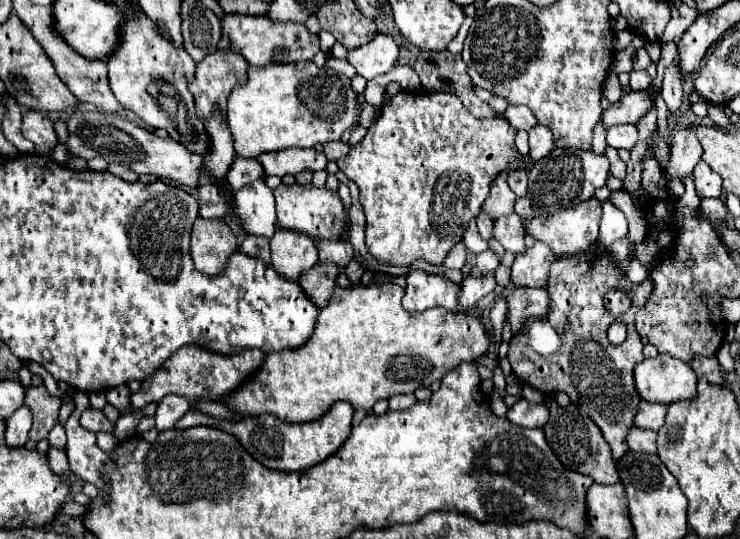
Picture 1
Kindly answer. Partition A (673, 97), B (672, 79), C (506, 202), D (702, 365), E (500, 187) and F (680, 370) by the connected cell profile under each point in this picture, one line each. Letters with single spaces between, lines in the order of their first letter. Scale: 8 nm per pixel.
A B
C E
D
F

